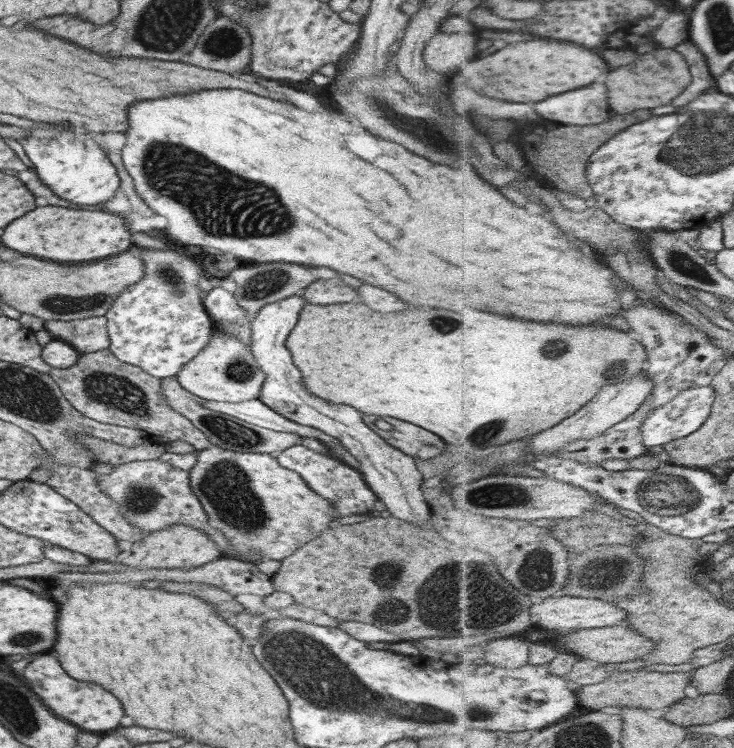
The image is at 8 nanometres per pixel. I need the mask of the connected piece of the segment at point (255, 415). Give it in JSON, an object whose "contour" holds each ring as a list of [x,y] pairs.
{"contour":[[[259,398],[237,403],[203,400],[203,405],[210,410],[237,418],[244,424],[254,424],[276,432],[294,433],[302,437],[315,438],[323,442],[330,451],[338,450],[338,446],[341,446],[341,442],[337,438],[321,430],[288,420],[285,416],[266,406]]]}

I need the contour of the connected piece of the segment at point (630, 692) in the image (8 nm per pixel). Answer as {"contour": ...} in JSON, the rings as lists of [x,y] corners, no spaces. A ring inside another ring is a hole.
{"contour":[[[644,670],[619,673],[614,678],[606,679],[600,684],[585,684],[578,690],[580,705],[599,711],[608,705],[614,707],[638,707],[654,712],[656,708],[674,706],[686,699],[686,688],[692,684],[693,671],[690,672],[646,672]]]}

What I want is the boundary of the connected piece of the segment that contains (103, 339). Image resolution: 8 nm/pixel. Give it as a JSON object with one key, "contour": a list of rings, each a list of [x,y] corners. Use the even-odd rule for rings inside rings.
{"contour":[[[105,316],[71,321],[45,321],[45,329],[54,339],[68,343],[83,354],[109,348],[107,322]]]}

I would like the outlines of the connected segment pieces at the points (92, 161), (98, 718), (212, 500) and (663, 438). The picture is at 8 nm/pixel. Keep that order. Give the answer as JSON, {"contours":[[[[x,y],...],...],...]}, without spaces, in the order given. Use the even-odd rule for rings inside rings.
{"contours":[[[[30,130],[28,137],[18,140],[26,156],[36,168],[38,178],[60,198],[74,206],[94,206],[113,198],[119,189],[121,178],[116,167],[108,159],[102,146],[88,136],[64,130]]],[[[40,656],[34,659],[22,672],[26,684],[40,696],[40,700],[60,718],[76,724],[81,730],[84,731],[104,732],[104,730],[114,730],[118,728],[120,720],[124,718],[124,710],[120,700],[110,694],[108,690],[96,686],[96,684],[88,684],[88,682],[78,682],[74,678],[70,678],[62,666],[58,664],[56,658],[52,656]]],[[[216,445],[197,452],[196,464],[189,470],[189,483],[208,517],[208,526],[220,530],[231,542],[224,556],[244,560],[248,555],[259,555],[267,559],[282,560],[294,554],[296,550],[318,538],[324,530],[335,526],[337,516],[326,498],[320,498],[312,492],[297,472],[286,470],[276,462],[276,456],[270,454],[243,453],[226,450]]],[[[694,386],[688,390],[683,390],[680,396],[677,396],[672,402],[666,403],[664,406],[657,408],[651,412],[648,420],[641,428],[644,444],[648,446],[664,446],[672,440],[678,438],[686,438],[690,434],[694,434],[696,430],[700,430],[704,426],[704,422],[708,422],[708,418],[712,416],[714,404],[716,404],[718,392],[714,386]]]]}

